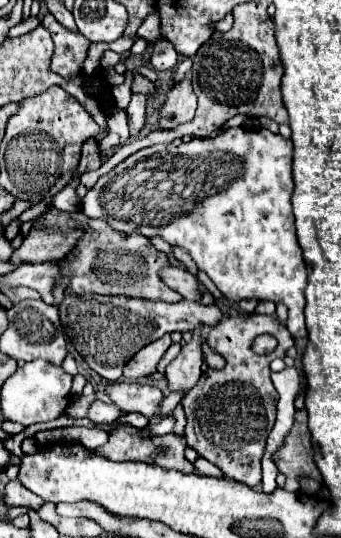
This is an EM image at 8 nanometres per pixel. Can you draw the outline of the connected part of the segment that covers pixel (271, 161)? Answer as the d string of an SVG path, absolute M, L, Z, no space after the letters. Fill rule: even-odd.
M229 128L207 140L191 140L181 146L157 144L129 156L109 174L101 176L93 190L83 198L83 214L103 218L121 232L139 232L143 236L163 236L169 244L189 250L199 270L205 270L213 284L229 302L243 298L283 302L288 308L286 327L293 338L305 338L305 296L307 266L295 240L295 218L291 216L291 140L283 140L269 130L249 132Z

